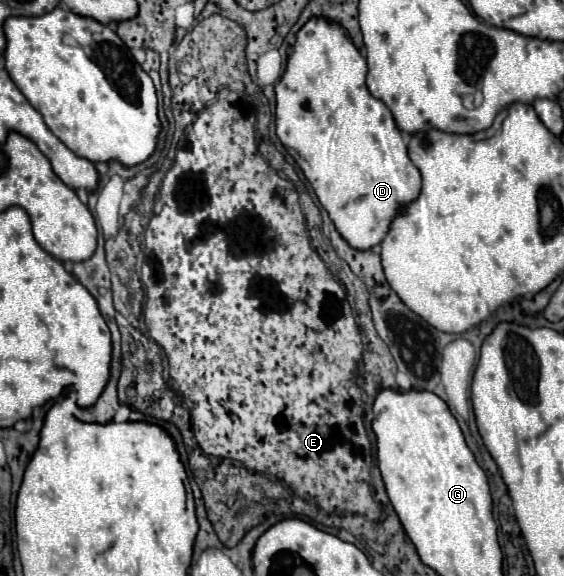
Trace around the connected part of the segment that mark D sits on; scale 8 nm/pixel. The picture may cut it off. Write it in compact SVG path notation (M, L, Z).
M311 18L299 30L293 54L287 58L285 74L275 86L275 122L279 140L311 182L337 232L341 232L353 248L361 248L361 252L381 244L399 208L413 202L421 192L421 174L407 156L405 138L397 130L389 108L385 108L381 100L375 100L367 90L365 74L367 62L345 28L323 18Z

